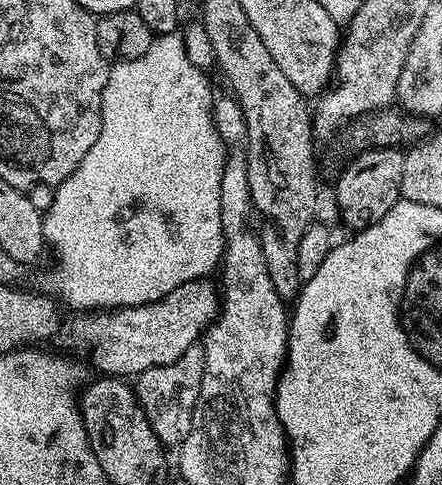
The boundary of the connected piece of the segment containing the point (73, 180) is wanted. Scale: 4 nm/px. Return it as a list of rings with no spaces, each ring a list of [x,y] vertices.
[[[180,33],[155,36],[150,49],[146,49],[142,57],[121,59],[109,66],[106,89],[102,93],[102,129],[98,133],[98,141],[90,145],[90,153],[82,157],[78,169],[74,169],[74,173],[66,177],[66,181],[56,184],[54,205],[50,205],[50,209],[43,212],[44,241],[51,254],[52,251],[56,254],[56,272],[52,275],[51,290],[65,308],[76,307],[80,303],[80,307],[76,308],[87,313],[97,309],[146,305],[166,297],[166,293],[170,293],[178,285],[211,276],[217,270],[224,254],[224,230],[219,205],[226,144],[216,131],[216,122],[212,120],[214,94],[212,95],[212,87],[204,75],[207,74],[193,65],[190,57],[186,57],[184,36]]]

